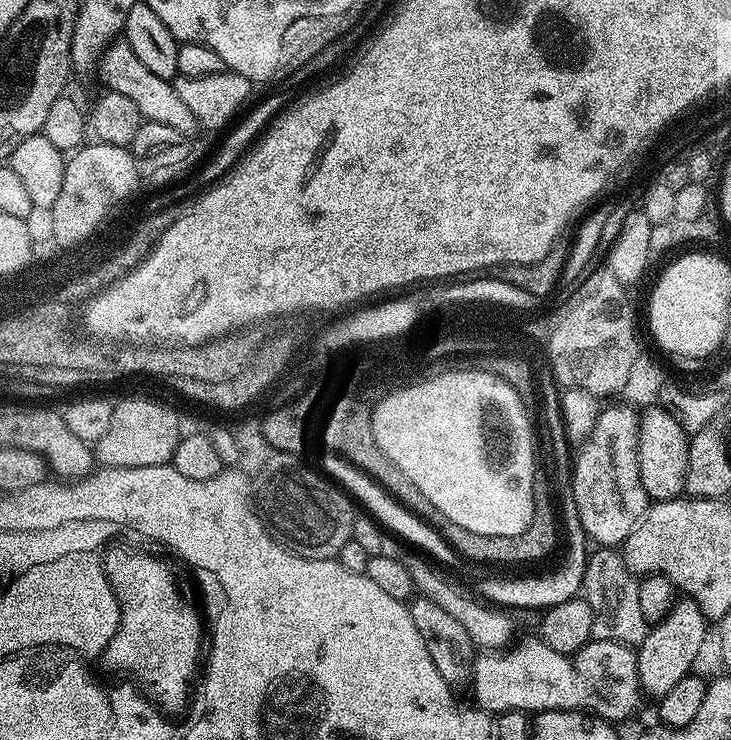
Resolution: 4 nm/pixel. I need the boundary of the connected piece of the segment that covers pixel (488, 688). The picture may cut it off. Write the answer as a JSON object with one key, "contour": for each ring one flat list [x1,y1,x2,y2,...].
{"contour":[[539,638,524,640,518,644,501,654,484,654,484,657,481,655,477,659,470,685,470,692,476,695,475,707,489,714,509,710,529,714,583,710,609,722,629,719,635,713,632,711,636,708,636,696,638,697,636,653,629,645,618,641,591,639,586,647,575,653,576,668,572,668,573,661,569,657,558,654,558,650,550,650,550,646,546,646]]}

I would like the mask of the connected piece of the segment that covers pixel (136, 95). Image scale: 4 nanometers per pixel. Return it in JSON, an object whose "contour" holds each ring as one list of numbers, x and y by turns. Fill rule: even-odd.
{"contour":[[123,38,117,39,105,50,104,57,98,65,98,72,99,75,104,75,104,80,108,83,107,91,126,94,126,98,130,98,130,102,138,106,145,121,162,122,162,126,170,126,183,136,195,137,198,125,194,114,182,103,182,98,178,98,178,90,174,90,172,81,158,78,158,74,154,74,147,66,142,66,142,62,138,62,138,57,134,55,134,50,130,50]]}

